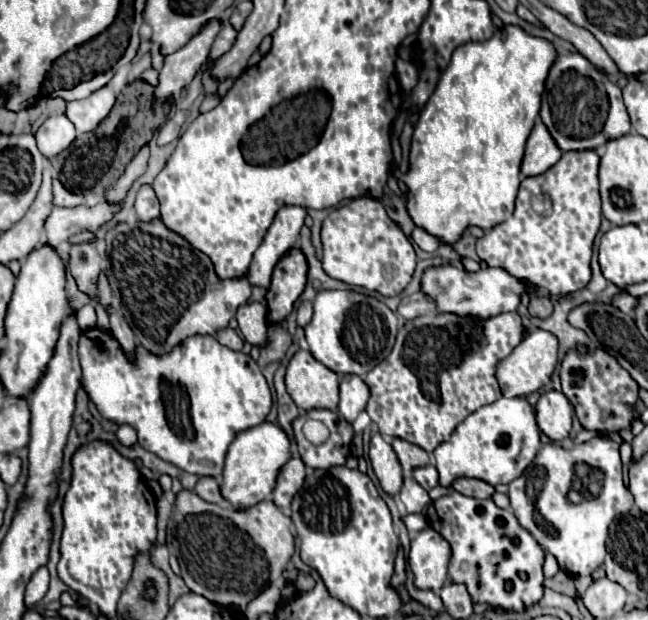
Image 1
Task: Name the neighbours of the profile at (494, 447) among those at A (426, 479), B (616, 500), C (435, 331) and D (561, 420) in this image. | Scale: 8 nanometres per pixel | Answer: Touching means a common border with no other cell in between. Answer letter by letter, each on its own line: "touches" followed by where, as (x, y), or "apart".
A: touches (437, 472)
B: touches (527, 466)
C: touches (464, 421)
D: touches (535, 419)

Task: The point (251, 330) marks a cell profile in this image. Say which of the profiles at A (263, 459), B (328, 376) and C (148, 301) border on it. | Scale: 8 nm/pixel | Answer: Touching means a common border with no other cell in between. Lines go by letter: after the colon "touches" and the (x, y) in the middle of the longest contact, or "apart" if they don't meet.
A: apart
B: apart
C: touches (239, 306)

